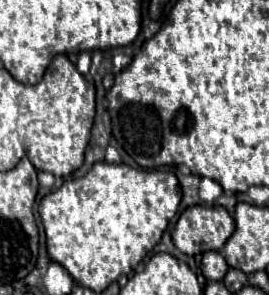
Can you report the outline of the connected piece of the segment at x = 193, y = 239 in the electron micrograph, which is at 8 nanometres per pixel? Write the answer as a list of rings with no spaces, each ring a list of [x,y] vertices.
[[[192,205],[180,215],[172,241],[182,253],[196,255],[222,249],[232,233],[234,219],[222,205]]]

